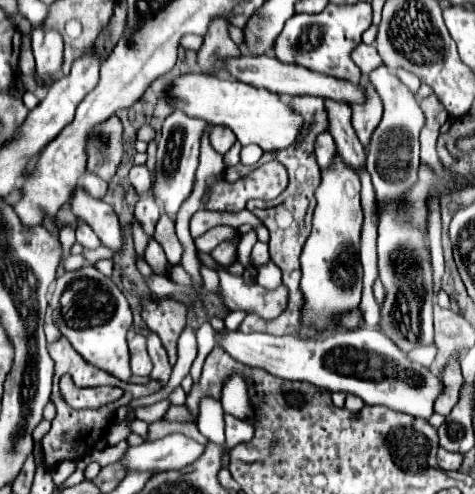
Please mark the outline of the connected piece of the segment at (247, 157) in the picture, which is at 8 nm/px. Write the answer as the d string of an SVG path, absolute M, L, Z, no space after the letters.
M246 145L246 147L242 147L242 153L240 153L240 157L242 157L242 163L244 165L256 165L258 163L258 159L262 157L262 149L258 149L258 145Z

